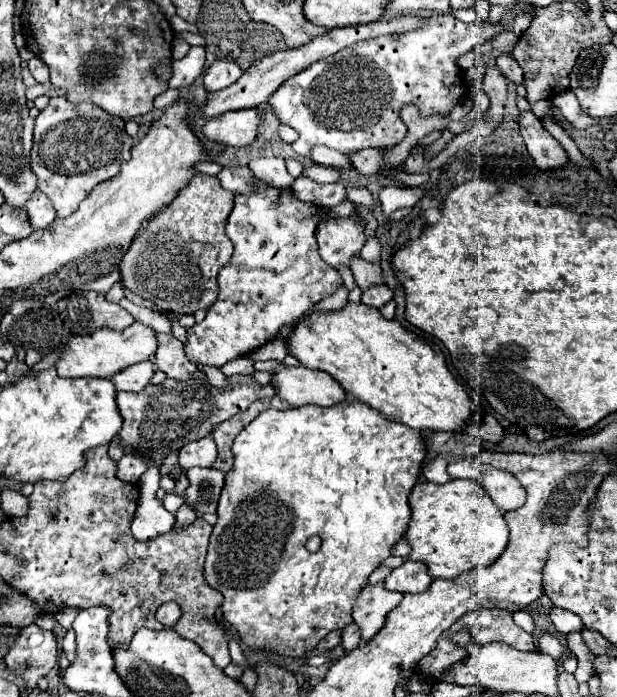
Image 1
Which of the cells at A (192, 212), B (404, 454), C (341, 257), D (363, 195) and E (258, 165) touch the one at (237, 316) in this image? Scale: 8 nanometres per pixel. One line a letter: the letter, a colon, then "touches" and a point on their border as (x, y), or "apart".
A: touches (231, 254)
B: apart
C: touches (317, 242)
D: touches (352, 201)
E: touches (271, 184)

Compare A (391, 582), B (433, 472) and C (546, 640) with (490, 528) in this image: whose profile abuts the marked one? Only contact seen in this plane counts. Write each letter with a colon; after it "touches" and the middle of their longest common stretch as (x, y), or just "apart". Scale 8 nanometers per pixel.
A: touches (424, 566)
B: touches (438, 483)
C: apart

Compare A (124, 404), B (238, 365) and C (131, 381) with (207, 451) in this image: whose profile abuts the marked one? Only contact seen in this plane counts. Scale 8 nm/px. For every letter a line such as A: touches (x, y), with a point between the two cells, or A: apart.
A: touches (194, 441)
B: apart
C: apart

